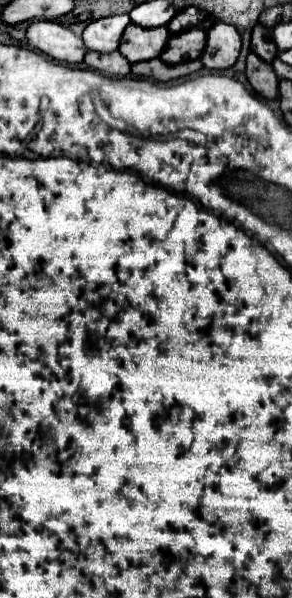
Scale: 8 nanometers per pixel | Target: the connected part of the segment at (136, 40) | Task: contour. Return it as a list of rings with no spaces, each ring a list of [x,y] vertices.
[[[130,25],[130,33],[122,35],[118,51],[130,61],[148,61],[154,57],[160,57],[162,49],[168,43],[168,29],[158,27],[158,29],[144,29],[140,25]]]

